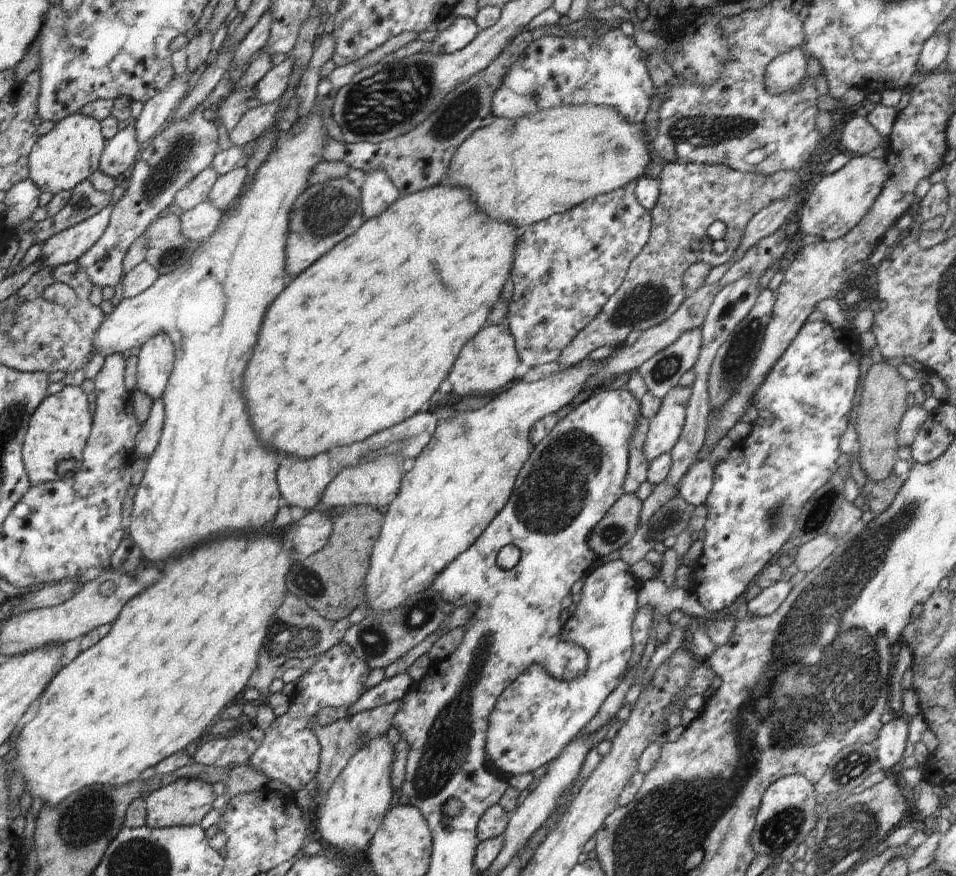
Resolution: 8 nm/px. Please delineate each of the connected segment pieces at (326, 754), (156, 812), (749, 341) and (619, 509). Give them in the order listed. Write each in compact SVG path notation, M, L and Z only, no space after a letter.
M398 700L398 702L392 702L392 704L387 704L386 706L379 706L372 710L347 715L326 726L318 724L317 719L314 719L314 724L310 724L314 728L314 734L320 745L320 766L318 766L318 772L316 772L315 776L317 780L316 791L318 791L315 793L319 795L317 796L318 807L322 804L328 790L332 788L332 784L334 784L338 774L348 764L348 758L358 750L366 748L366 745L370 744L374 738L384 736L388 732L390 726L392 726L392 718L398 712L400 702L401 700Z
M180 778L151 792L145 799L146 825L153 829L170 827L198 826L200 821L212 810L217 795L212 784L194 778Z
M770 289L761 292L758 298L756 298L756 302L752 310L748 313L748 316L736 326L736 330L732 332L728 340L726 340L726 342L720 346L718 352L716 352L716 356L714 356L714 360L710 365L710 372L707 378L707 389L710 399L709 418L712 418L718 410L722 410L722 408L728 404L728 400L730 400L732 394L734 394L734 388L742 386L744 378L748 378L750 368L752 368L752 364L754 364L754 358L756 358L756 354L760 352L760 348L762 348L764 333L766 332L770 318L772 318L772 308L775 300L776 297Z
M624 493L592 529L587 543L599 557L620 550L637 531L642 500L636 494Z

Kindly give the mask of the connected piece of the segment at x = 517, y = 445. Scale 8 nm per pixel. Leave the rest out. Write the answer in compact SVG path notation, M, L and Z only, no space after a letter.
M584 358L580 360L578 364L570 364L564 371L560 371L555 375L550 377L539 379L538 381L524 382L522 380L517 380L511 387L505 392L501 392L498 396L493 397L486 406L473 411L460 411L458 412L456 408L452 408L452 405L441 406L437 409L439 418L437 420L437 426L432 438L430 439L430 444L424 448L424 452L417 456L414 460L414 467L405 472L402 476L402 482L400 482L400 488L398 488L398 494L394 496L394 500L390 502L388 508L383 510L383 524L381 531L379 532L379 537L374 543L373 551L371 552L370 566L368 572L366 573L366 578L364 579L363 585L366 588L366 602L368 604L369 610L372 612L390 612L394 608L401 606L406 599L409 599L412 595L419 592L430 589L434 578L437 576L438 572L442 572L443 568L446 568L453 560L456 560L462 552L466 552L467 548L470 548L471 544L480 536L486 527L490 524L491 520L506 506L512 491L514 490L514 485L516 484L516 477L520 472L520 469L528 458L530 458L530 453L534 448L534 445L530 441L530 430L533 429L534 424L540 421L540 418L544 416L550 416L554 412L558 412L560 408L564 408L567 404L572 402L573 398L578 395L583 388L588 385L588 381L600 370L601 362L597 360L592 360L590 358Z

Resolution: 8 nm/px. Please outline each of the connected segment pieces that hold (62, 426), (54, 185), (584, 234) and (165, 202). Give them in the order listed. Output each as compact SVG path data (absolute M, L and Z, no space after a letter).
M65 386L42 400L30 417L22 446L22 460L32 486L59 481L74 476L80 470L92 418L88 396L81 387Z
M74 113L56 123L56 126L42 135L32 147L28 158L29 179L42 192L58 194L71 191L78 184L88 181L90 174L99 169L99 160L107 140L102 136L101 122Z
M636 180L624 188L585 200L582 204L550 216L520 232L514 251L511 276L514 282L512 298L508 306L506 325L515 340L520 361L528 368L559 360L574 336L578 334L624 282L628 268L650 238L652 217L635 195Z
M227 71L205 102L196 106L190 112L190 116L167 124L160 133L143 145L129 178L128 188L120 191L113 204L108 228L96 244L77 260L78 266L84 268L94 286L112 286L120 290L123 277L122 262L130 246L143 235L152 222L170 211L175 204L176 195L190 180L194 180L213 164L216 153L220 151L218 125L213 119L204 118L202 112L210 109L212 111L208 112L214 112L217 120L221 120L218 114L220 102L236 91L236 84L242 75L242 71Z

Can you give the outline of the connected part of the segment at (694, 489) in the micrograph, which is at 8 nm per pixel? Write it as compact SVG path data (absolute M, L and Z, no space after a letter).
M708 458L694 462L677 485L678 493L688 504L705 504L714 484L714 468Z

